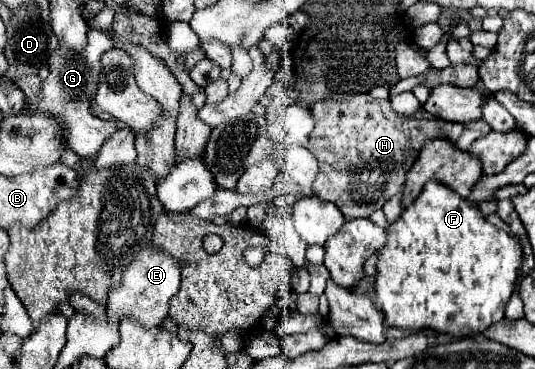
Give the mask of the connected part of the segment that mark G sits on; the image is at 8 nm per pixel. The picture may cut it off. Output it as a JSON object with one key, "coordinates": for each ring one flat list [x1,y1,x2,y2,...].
{"coordinates":[[92,29,92,31,88,31,88,45,86,45,84,53,72,55,72,53,64,53,58,49,50,57,50,75,48,75,48,79,42,81,42,97,40,97,40,101,36,101,30,107,30,111,58,115,66,125,66,131,64,131,66,147,86,159,96,157,102,143,106,139,110,139,110,135,118,129,116,121,102,121,90,113,90,97,96,93,96,87,98,87,100,55,104,51,108,51,110,47,114,47,112,39,106,33]]}

